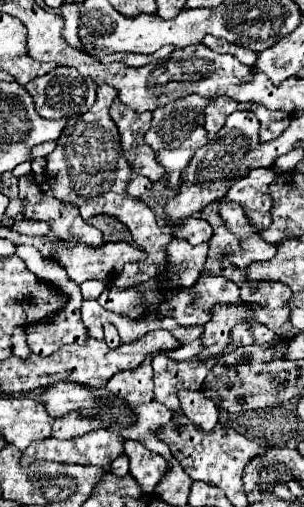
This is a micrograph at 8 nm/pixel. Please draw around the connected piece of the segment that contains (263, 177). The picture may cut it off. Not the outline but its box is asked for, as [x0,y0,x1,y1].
[227,168,275,222]

